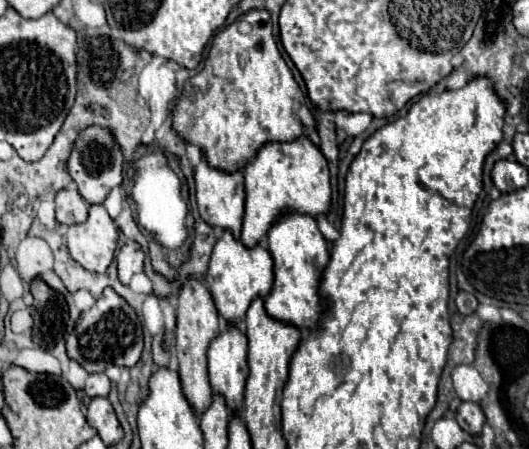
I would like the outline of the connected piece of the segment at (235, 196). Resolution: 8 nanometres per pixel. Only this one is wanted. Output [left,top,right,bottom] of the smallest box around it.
[195,156,245,238]

